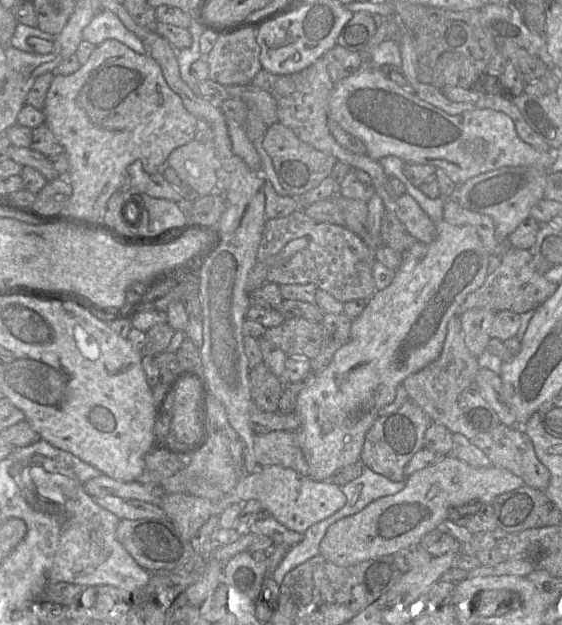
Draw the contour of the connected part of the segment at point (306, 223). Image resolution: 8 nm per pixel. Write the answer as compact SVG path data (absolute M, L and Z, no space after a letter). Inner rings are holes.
M303 210L284 218L266 220L257 251L258 262L278 254L289 242L301 237L309 239L307 248L297 252L285 264L271 268L266 276L267 282L279 285L312 283L343 304L354 300L369 301L376 294L374 253L363 239L344 226L318 222Z

